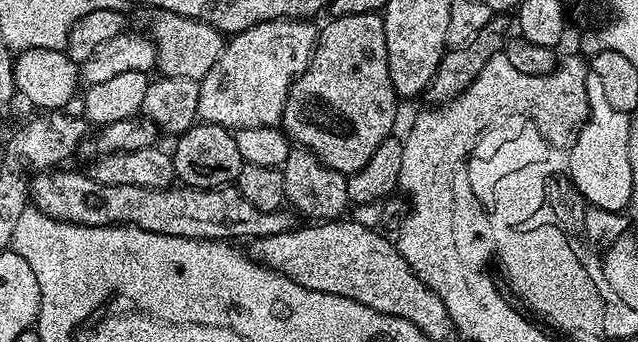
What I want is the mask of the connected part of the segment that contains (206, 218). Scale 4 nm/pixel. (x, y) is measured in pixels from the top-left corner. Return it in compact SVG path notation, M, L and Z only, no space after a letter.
M68 167L37 172L37 177L33 176L30 181L30 201L48 217L69 221L72 225L133 225L151 233L229 243L240 243L243 237L255 239L278 235L298 225L297 218L287 208L258 211L258 207L254 207L254 203L250 203L250 199L246 199L246 195L239 193L232 185L223 185L220 189L151 189L98 183L87 172L71 173L64 168Z

